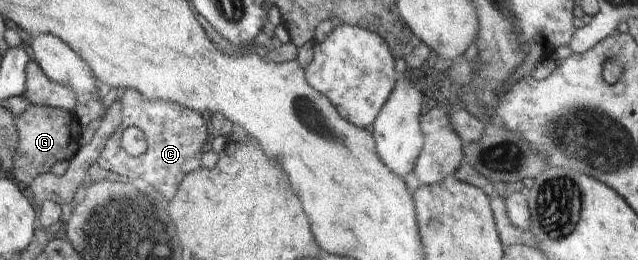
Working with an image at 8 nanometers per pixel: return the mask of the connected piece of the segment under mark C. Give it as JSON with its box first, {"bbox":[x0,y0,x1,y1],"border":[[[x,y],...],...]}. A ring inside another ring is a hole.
{"bbox":[96,88,209,202],"border":[[[133,88],[125,90],[121,104],[121,124],[107,140],[105,148],[96,160],[97,164],[107,175],[135,181],[141,179],[149,186],[157,188],[163,194],[165,202],[173,200],[183,177],[202,167],[202,148],[209,133],[206,120],[197,110],[173,101],[147,99]],[[131,126],[140,128],[147,141],[147,150],[137,157],[131,156],[121,147],[122,134]]]}

